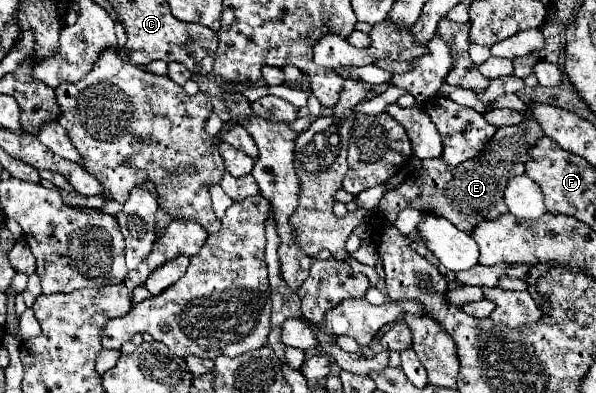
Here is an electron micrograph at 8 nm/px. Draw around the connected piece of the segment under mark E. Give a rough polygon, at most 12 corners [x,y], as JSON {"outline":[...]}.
{"outline":[[537,119],[497,129],[477,157],[425,159],[379,212],[443,215],[459,231],[509,211],[505,183],[543,137]]}

